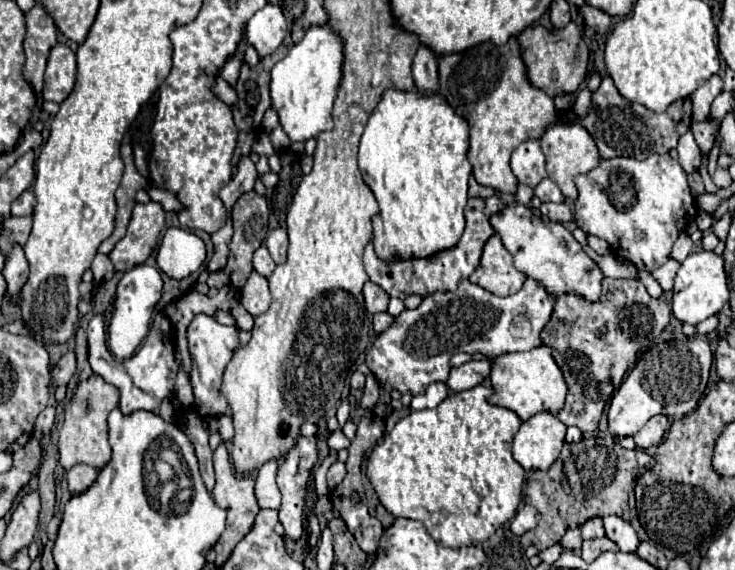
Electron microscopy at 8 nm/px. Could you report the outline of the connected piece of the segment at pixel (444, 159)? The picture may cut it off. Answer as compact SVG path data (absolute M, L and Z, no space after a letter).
M389 88L383 92L379 104L369 116L369 122L365 124L359 144L361 174L379 204L379 212L373 218L373 242L379 258L427 258L439 250L453 248L459 242L465 228L463 208L467 204L467 180L471 174L467 148L467 120L455 114L453 106L449 106L439 92L429 96L421 94L419 90L405 92L399 88Z

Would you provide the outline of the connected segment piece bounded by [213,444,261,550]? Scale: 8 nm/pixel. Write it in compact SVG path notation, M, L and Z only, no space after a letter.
M219 444L219 448L213 452L213 464L215 464L215 474L217 474L217 482L215 482L215 488L213 488L213 498L227 512L227 530L233 534L227 542L227 550L231 550L251 530L251 526L255 524L255 516L259 514L261 508L259 508L259 504L255 500L255 494L253 494L255 480L251 478L251 474L241 474L239 476L235 472L225 444Z

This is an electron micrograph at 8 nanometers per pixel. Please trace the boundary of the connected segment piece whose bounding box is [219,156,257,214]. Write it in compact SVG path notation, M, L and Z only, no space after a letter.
M241 156L239 166L237 166L237 174L233 176L233 180L231 180L223 190L219 190L219 198L221 198L221 202L225 204L227 214L231 214L231 208L233 208L233 204L237 202L237 198L239 198L241 194L253 190L255 180L257 180L255 164L251 162L249 156Z

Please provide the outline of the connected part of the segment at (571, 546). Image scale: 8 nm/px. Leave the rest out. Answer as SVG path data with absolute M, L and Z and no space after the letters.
M571 528L571 530L565 532L565 536L561 538L559 544L561 544L565 550L579 552L579 550L581 550L581 542L583 542L583 538L581 538L581 530L579 530L579 528Z

